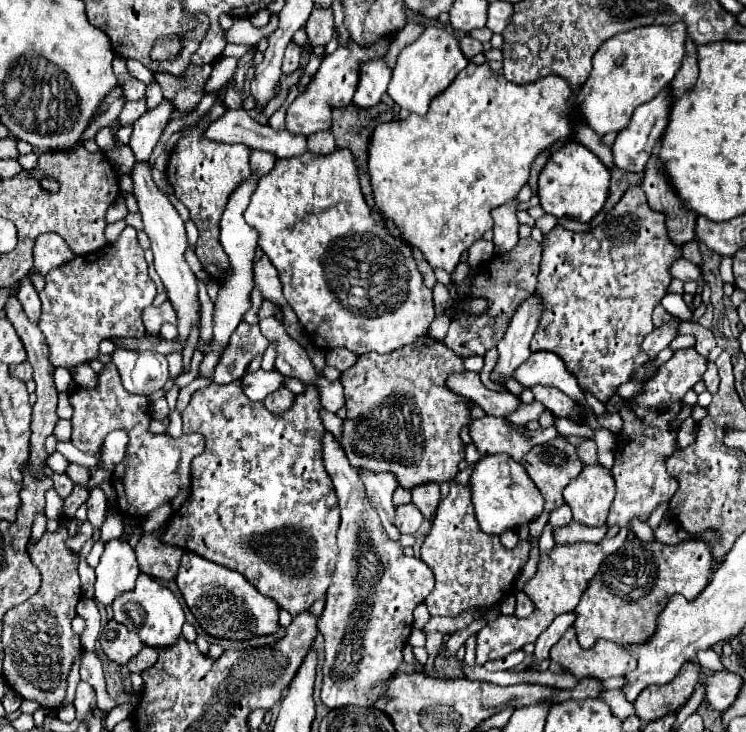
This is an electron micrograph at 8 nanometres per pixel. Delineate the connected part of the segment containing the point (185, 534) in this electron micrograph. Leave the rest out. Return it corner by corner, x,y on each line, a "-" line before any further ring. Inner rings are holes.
233,381
229,385
211,383
209,387
195,391
187,409
183,411
183,433
201,433
205,437
205,451
191,461
191,487
193,487
191,495
187,497
183,507
173,513
173,517
165,529
165,535
161,537
165,543
177,545
183,551
193,551
193,553
197,553
213,563
219,563
219,565
233,569
233,571
239,571
265,597
271,597
281,609
289,611
291,615
299,615
299,613
307,611
313,601
325,597
325,593
331,585
331,573
335,569
335,559
337,559
337,529
339,529
341,517
339,517
339,509
337,509
337,495
335,495
333,483
331,483
329,473
325,471
325,465
323,465
321,441
325,435
325,425
321,421
321,413
319,413
321,409
323,409
323,405
321,405
321,399
319,399
315,385
305,385
305,391
301,395
295,395
293,405
279,415
267,411
261,401
251,401
249,397
245,397
241,381

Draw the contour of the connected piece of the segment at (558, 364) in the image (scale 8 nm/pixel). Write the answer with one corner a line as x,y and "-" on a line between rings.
545,351
533,353
515,371
515,379
527,389
533,385
557,387
577,403
587,405
583,399
581,387
577,385
577,379
569,373
569,369
565,369
565,361
561,361
561,357
555,357
555,353
545,353

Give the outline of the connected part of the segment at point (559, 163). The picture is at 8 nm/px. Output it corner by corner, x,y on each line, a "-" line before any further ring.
569,141
551,153
547,165
539,175
539,201
545,213
555,217
571,217
581,223
591,221
595,213
603,207
609,193
609,169
599,161
595,153
577,141

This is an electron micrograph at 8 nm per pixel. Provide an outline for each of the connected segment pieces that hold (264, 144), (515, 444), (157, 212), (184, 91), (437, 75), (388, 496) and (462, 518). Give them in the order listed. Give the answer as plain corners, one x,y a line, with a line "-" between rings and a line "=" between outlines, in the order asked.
227,109
223,117
211,121
203,133
213,141
243,143
251,149
271,151
277,157
295,157
307,149
303,135
297,137
289,131
273,131
269,125
259,125
243,109
=
487,415
469,425
469,435
481,455
507,453
515,461
521,461
531,447
559,437
559,431
557,427
539,427
537,431
529,431
521,425
509,425
505,419
=
135,161
131,169
131,179
133,179
133,195
139,205
143,223
145,223
145,233
151,239
151,251
155,255
155,269
161,281
167,287
169,301
173,303
177,315
179,315
179,335
177,341
185,341
189,335
189,329
193,325
199,325
199,299
197,299
197,277
185,263
185,249
187,249
187,237
185,237
185,223
181,221
177,209
171,205
165,193
159,191
159,187
153,181
151,175
151,163
149,161
=
189,65
181,77
171,73
157,73
155,79
163,89
163,97
173,99
175,107
181,115
187,115
197,109
201,101
201,91
211,75
211,65
=
429,27
417,41
407,45
399,53
387,93
399,107
403,107
411,113
417,113
417,115
425,115
431,99
437,97
439,93
443,93
453,83
453,79
459,75
459,71
463,71
467,67
467,63
469,61
463,57
463,53
459,49
459,41
447,29
=
357,469
365,489
367,489
367,497
369,503
373,505
373,509
379,513
381,521
383,521
383,529
385,533
397,541
399,539
399,531
393,525
393,493
395,489
399,489
397,479
391,477
391,473
369,473
369,469
=
451,485
451,491
447,499
439,503
439,509
431,521
431,529
419,549
419,557
433,569
437,579
435,589
425,599
429,613
457,617
471,607
491,609
499,605
513,593
513,583
527,563
529,551
531,543
527,539
517,543
515,549
505,549
499,537
481,533
469,487

